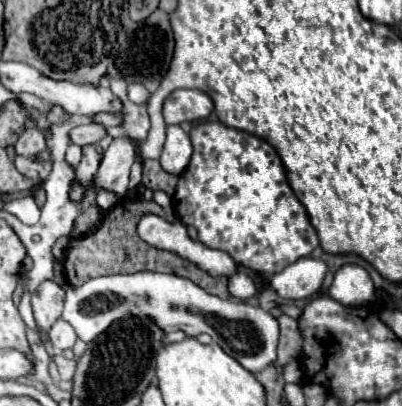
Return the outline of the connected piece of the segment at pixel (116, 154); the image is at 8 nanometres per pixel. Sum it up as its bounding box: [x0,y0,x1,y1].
[96,137,136,197]

